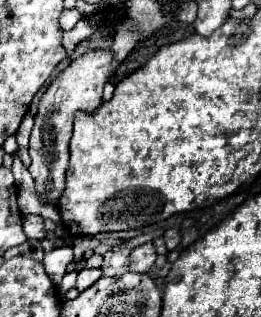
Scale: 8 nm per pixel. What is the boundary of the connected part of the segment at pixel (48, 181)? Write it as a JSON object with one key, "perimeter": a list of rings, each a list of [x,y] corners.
{"perimeter":[[[94,50],[84,54],[82,58],[76,58],[52,84],[50,88],[44,92],[40,104],[38,104],[38,116],[34,122],[34,130],[30,136],[30,156],[32,156],[32,164],[30,164],[30,174],[34,178],[36,184],[36,192],[40,196],[46,198],[46,204],[58,204],[64,186],[66,186],[66,178],[64,172],[68,168],[68,142],[72,136],[72,122],[74,122],[74,114],[78,110],[94,114],[100,104],[102,104],[102,88],[108,80],[108,72],[110,72],[110,62],[112,62],[112,54],[110,52],[102,52],[102,50]]]}

